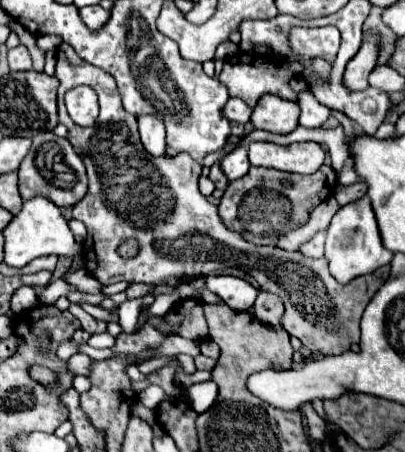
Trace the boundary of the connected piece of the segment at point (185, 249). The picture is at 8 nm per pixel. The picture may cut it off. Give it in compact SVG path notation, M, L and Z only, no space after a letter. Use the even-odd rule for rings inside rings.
M58 47L55 52L57 58L57 70L55 78L59 80L57 90L57 102L59 102L59 122L69 128L67 140L73 144L75 152L79 152L83 164L87 166L89 176L89 192L87 196L73 206L73 218L83 222L87 228L87 238L83 242L83 258L87 260L87 270L103 284L117 284L117 282L147 282L147 284L161 284L167 276L175 276L179 280L191 280L199 276L209 276L211 272L217 272L221 268L239 268L245 270L249 276L253 276L259 283L259 288L271 294L277 294L283 300L283 316L281 326L295 338L301 340L305 348L309 348L313 354L321 356L333 356L343 354L351 350L353 344L359 344L359 320L363 316L365 306L373 298L373 294L385 284L385 278L379 278L375 274L367 274L361 278L355 278L351 284L341 286L327 268L325 258L305 258L301 252L287 252L277 246L257 246L251 242L245 242L241 234L229 230L219 214L217 206L213 206L205 196L201 196L197 180L201 176L201 164L193 160L189 154L179 154L175 158L163 156L155 158L151 156L139 140L137 132L137 118L129 114L123 108L121 96L117 92L115 78L93 66L82 62L73 66L69 64L65 50ZM75 86L91 86L99 96L99 116L95 126L83 128L77 126L63 104L63 96L67 90ZM127 238L135 238L139 242L139 254L135 258L121 258L117 254L117 246L125 242Z

